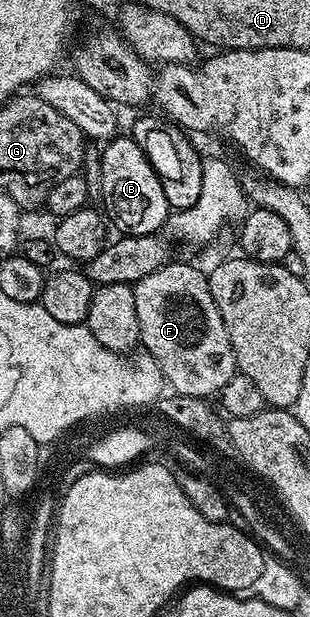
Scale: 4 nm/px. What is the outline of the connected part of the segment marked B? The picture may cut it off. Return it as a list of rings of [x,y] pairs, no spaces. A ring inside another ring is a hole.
[[[116,135],[102,146],[100,155],[102,200],[107,201],[105,213],[120,230],[129,236],[158,234],[166,226],[169,206],[161,179],[153,171],[145,151],[130,135]]]

